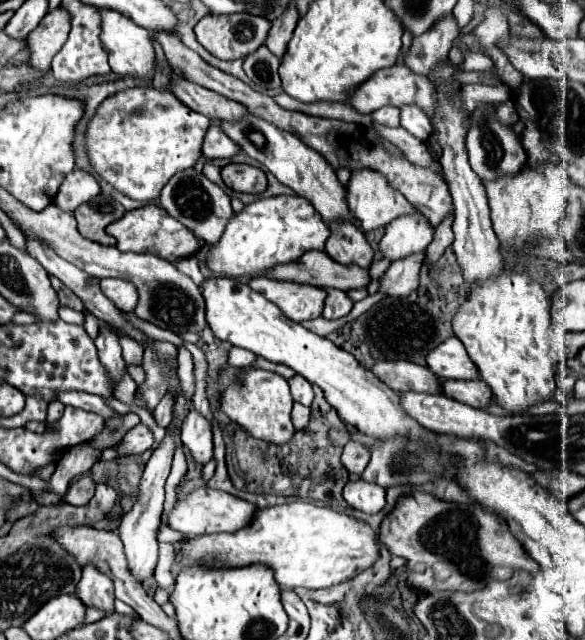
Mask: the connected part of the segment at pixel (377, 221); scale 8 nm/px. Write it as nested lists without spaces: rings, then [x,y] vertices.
[[[354,171],[348,185],[346,185],[346,203],[350,209],[350,215],[360,223],[364,233],[376,231],[380,227],[386,227],[390,221],[402,217],[402,215],[412,215],[418,213],[414,205],[410,205],[402,193],[394,191],[382,175],[376,175],[374,171]]]

